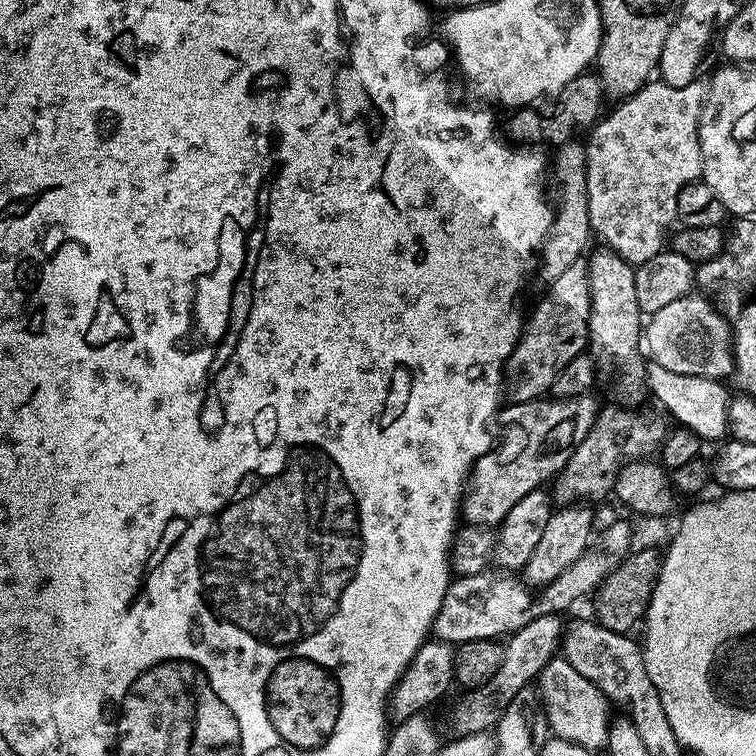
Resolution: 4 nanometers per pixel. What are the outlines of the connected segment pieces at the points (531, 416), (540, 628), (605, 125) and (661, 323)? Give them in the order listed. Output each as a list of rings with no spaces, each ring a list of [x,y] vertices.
[[[592,394],[522,400],[509,405],[498,413],[500,445],[477,458],[468,477],[462,516],[469,524],[499,526],[518,501],[563,470],[601,410]]]
[[[540,612],[533,615],[532,621],[526,626],[522,626],[507,637],[502,667],[498,669],[498,674],[494,674],[494,678],[490,678],[490,682],[486,682],[481,688],[471,689],[453,706],[452,728],[456,731],[453,733],[469,736],[475,732],[495,729],[506,706],[516,697],[518,690],[529,687],[541,670],[561,651],[566,624],[560,620],[563,619],[557,613]]]
[[[697,78],[686,86],[670,86],[649,82],[627,100],[619,101],[616,109],[596,121],[586,139],[586,190],[590,226],[603,247],[618,253],[633,266],[650,262],[654,254],[665,251],[669,239],[668,227],[677,223],[678,194],[688,184],[701,179],[704,167],[700,153],[700,115],[708,90],[703,79]]]
[[[689,294],[662,306],[646,320],[646,352],[651,362],[675,374],[701,375],[723,381],[734,372],[732,329],[720,309],[703,294]]]

